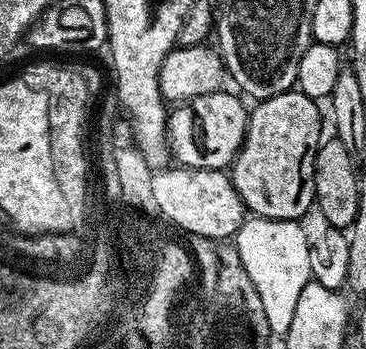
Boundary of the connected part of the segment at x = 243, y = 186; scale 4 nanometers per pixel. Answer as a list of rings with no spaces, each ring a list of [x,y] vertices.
[[[295,88],[271,98],[263,98],[255,106],[258,107],[255,110],[253,107],[246,119],[246,139],[242,141],[242,147],[238,149],[233,160],[232,169],[229,171],[230,181],[234,183],[243,206],[251,215],[289,222],[305,219],[305,214],[315,205],[316,152],[324,141],[319,103]]]

